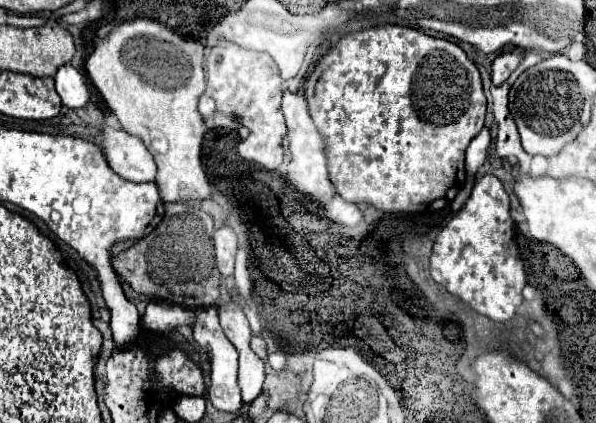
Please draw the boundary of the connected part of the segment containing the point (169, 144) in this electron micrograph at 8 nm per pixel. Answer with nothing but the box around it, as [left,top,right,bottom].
[85,19,211,201]

